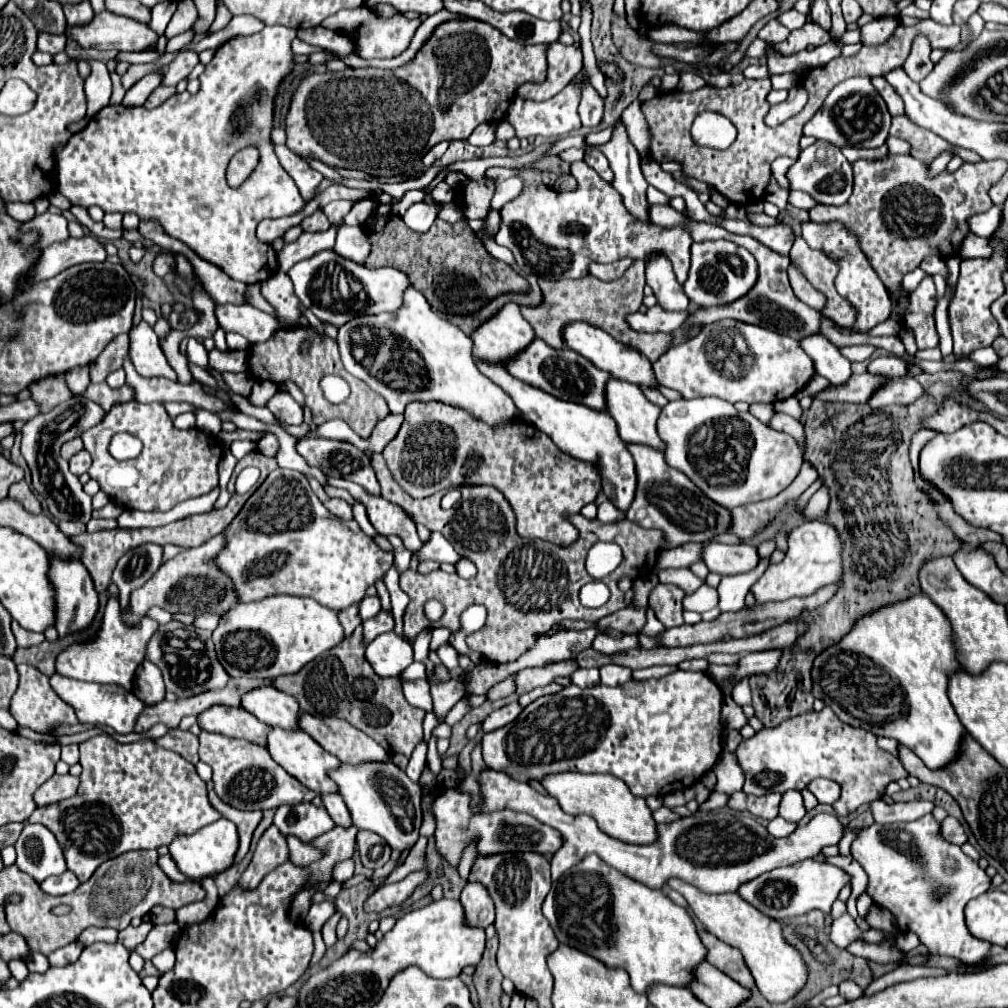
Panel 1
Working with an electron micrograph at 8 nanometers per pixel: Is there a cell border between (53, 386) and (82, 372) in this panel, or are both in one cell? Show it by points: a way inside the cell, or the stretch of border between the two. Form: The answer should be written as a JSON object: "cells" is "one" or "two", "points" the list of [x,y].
{"cells":"two","points":[[65,374],[66,385],[74,395]]}

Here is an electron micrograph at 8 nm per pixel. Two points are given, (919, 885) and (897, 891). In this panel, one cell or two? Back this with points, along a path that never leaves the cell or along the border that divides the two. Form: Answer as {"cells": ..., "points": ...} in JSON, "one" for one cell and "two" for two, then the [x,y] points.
{"cells":"one","points":[[907,888]]}

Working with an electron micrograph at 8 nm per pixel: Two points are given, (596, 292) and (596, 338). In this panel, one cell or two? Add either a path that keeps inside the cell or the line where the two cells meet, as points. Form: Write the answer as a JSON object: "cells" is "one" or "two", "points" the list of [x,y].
{"cells":"two","points":[[563,344],[561,328],[566,323],[585,320],[587,324],[599,327],[606,331],[606,333],[609,333],[616,341],[637,349],[652,363]]}

